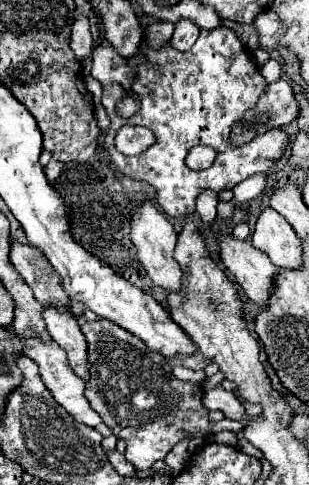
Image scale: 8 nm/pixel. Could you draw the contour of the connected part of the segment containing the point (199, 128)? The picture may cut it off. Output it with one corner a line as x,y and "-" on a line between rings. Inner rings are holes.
220,27
214,31
202,31
188,53
180,53
170,45
154,51
144,39
138,47
138,55
126,59
128,65
136,65
136,69
140,69
140,77
136,77
130,91
120,89
120,85
112,85
102,93
102,105
112,119
104,139
104,149
110,155
110,163
120,173
156,187
156,203
162,213
170,217
190,215
194,213
196,199
204,189
220,193
224,189
234,189
240,181
256,173
270,175
274,171
276,161
282,159
288,145
288,135
284,131
264,133
244,147
228,145
234,121
238,121
244,111
252,109
268,87
258,67
250,61
246,47
230,29
-
126,93
134,93
140,99
140,109
132,117
116,113
116,103
-
126,123
152,129
156,133
156,143
138,157
122,155
114,147
114,135
-
196,145
210,145
218,151
214,165
206,171
190,171
184,163
188,151

